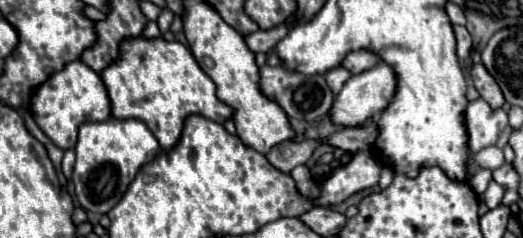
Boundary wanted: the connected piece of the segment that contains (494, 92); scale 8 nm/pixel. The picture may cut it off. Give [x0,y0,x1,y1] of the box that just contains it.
[472,63,504,109]

